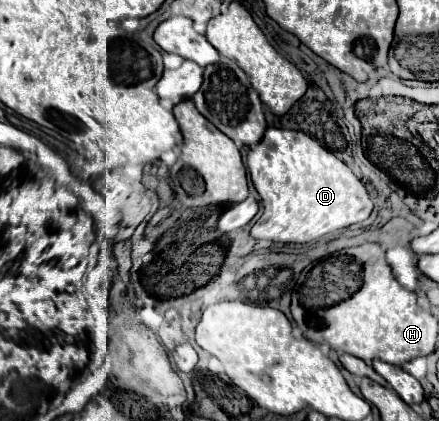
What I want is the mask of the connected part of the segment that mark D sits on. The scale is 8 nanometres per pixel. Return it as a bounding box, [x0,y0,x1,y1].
[246,127,372,243]

